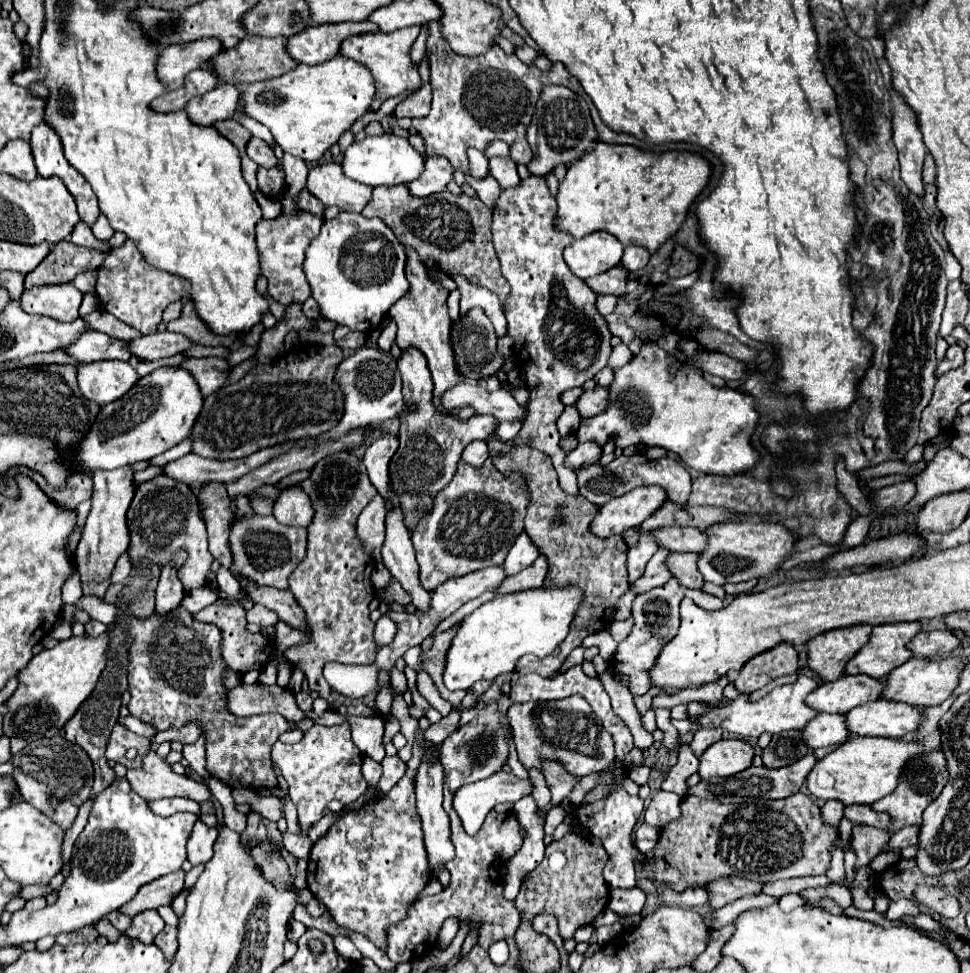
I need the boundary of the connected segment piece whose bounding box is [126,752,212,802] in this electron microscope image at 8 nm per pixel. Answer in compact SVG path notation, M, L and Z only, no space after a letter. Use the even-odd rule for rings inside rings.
M150 752L142 758L142 768L128 770L126 780L130 782L132 790L148 802L172 796L192 798L196 802L212 800L212 792L206 782L176 774L164 760L156 756L156 752Z

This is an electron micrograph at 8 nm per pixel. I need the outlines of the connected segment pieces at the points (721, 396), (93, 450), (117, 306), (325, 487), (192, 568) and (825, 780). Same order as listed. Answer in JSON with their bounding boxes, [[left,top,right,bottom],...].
[[576,342,760,476],[76,366,204,472],[96,240,188,334],[284,452,378,716],[128,476,214,590],[808,736,926,804]]

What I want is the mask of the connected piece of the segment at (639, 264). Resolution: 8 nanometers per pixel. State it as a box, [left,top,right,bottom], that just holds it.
[622,246,650,272]

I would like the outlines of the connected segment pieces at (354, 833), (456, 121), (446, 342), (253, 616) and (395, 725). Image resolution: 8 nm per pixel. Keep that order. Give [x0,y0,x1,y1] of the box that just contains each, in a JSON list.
[[308,732,432,952],[412,22,572,208],[390,248,464,416],[248,604,278,626],[383,717,400,746]]

